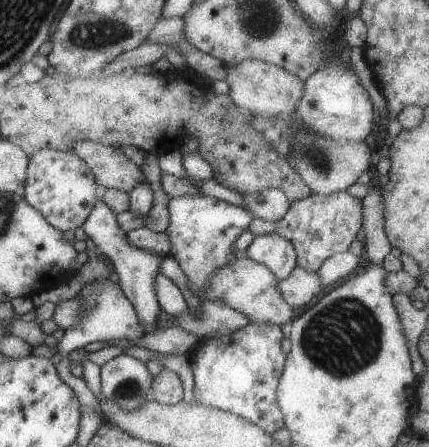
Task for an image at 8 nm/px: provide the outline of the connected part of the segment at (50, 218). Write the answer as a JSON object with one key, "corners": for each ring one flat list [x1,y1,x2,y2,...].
{"corners":[[54,149,38,150,27,161,26,184,23,189,25,200,57,230,81,227,90,210,97,202,97,183,90,168,72,151]]}

